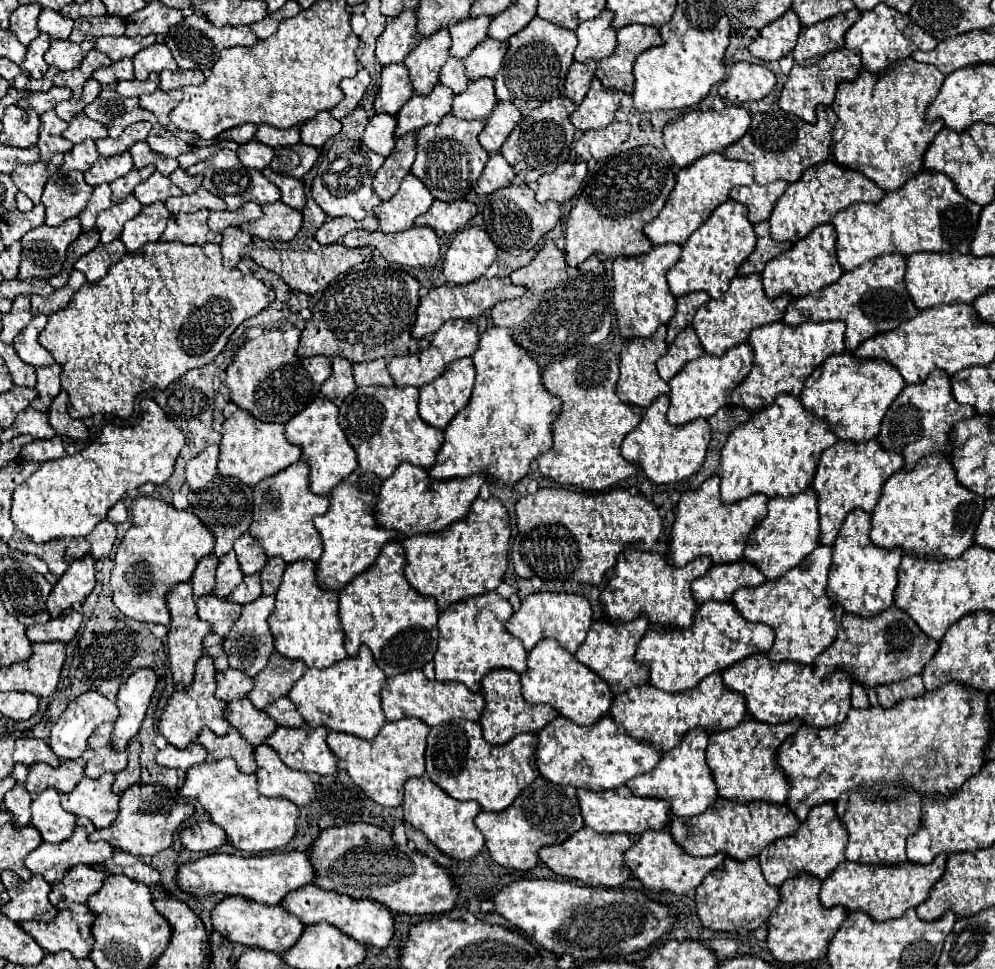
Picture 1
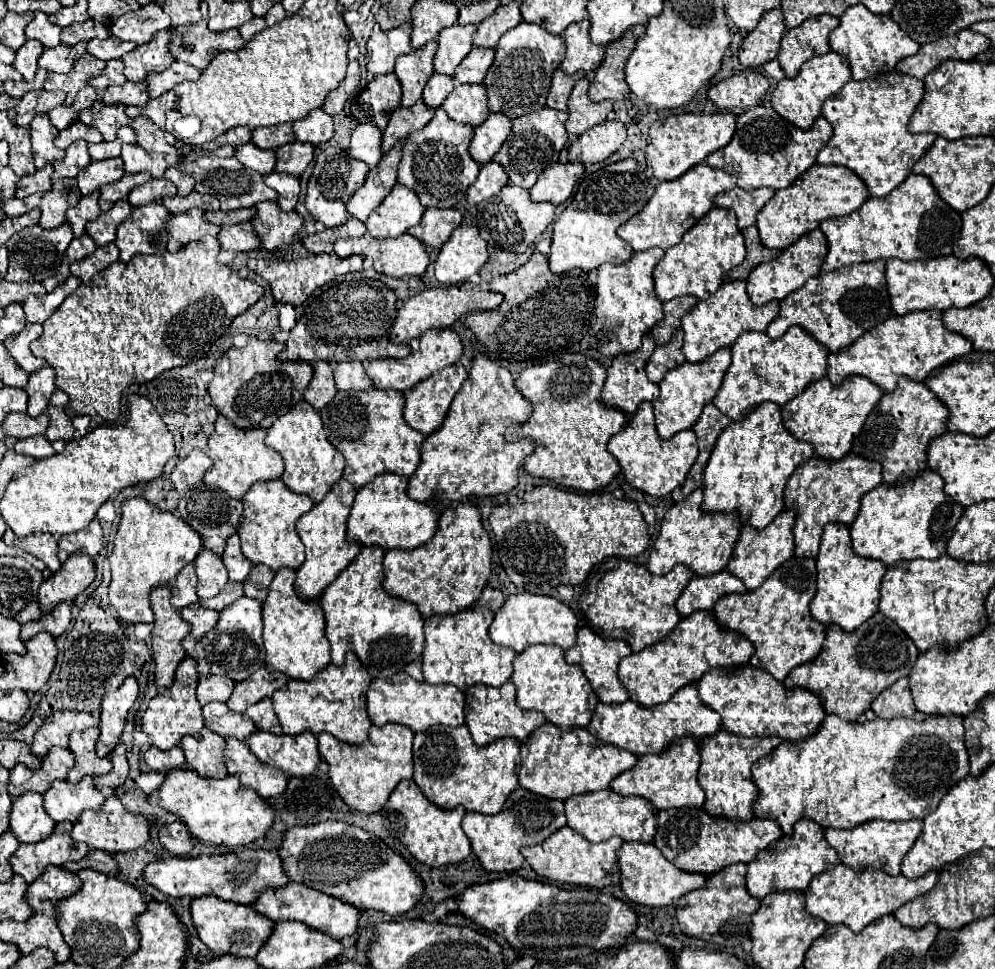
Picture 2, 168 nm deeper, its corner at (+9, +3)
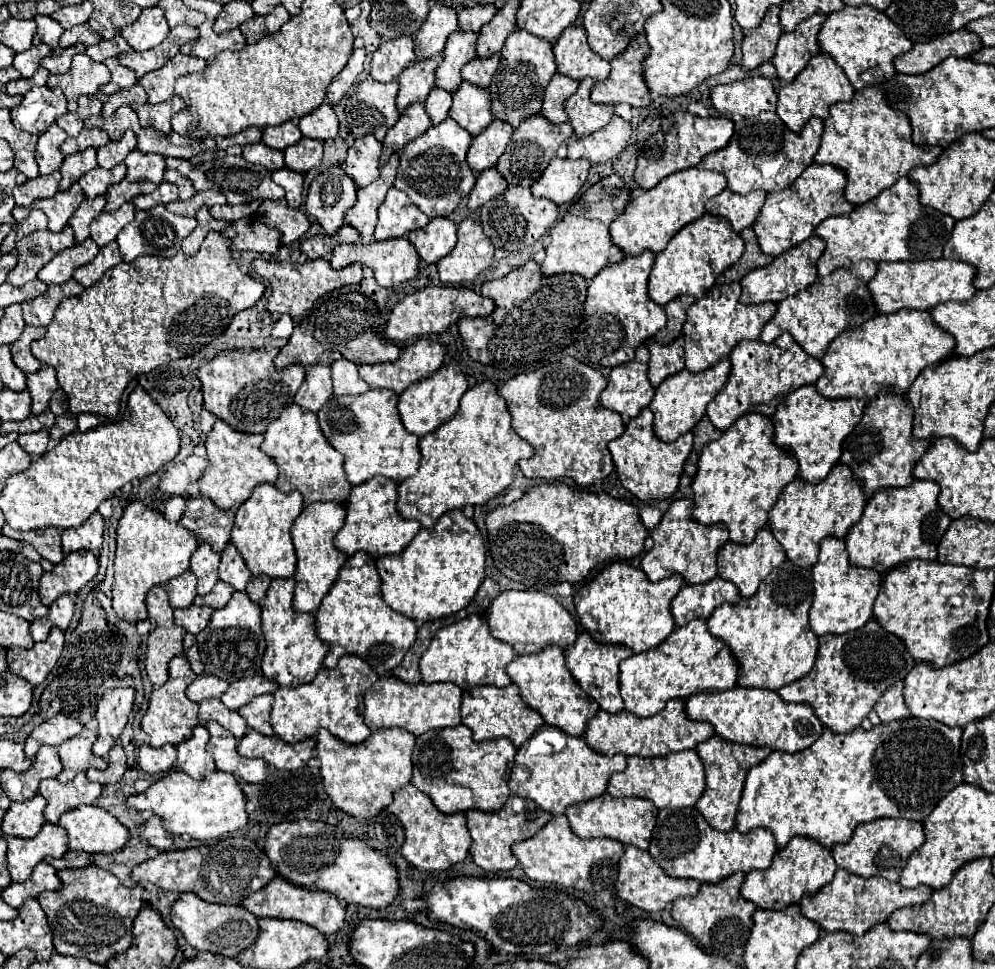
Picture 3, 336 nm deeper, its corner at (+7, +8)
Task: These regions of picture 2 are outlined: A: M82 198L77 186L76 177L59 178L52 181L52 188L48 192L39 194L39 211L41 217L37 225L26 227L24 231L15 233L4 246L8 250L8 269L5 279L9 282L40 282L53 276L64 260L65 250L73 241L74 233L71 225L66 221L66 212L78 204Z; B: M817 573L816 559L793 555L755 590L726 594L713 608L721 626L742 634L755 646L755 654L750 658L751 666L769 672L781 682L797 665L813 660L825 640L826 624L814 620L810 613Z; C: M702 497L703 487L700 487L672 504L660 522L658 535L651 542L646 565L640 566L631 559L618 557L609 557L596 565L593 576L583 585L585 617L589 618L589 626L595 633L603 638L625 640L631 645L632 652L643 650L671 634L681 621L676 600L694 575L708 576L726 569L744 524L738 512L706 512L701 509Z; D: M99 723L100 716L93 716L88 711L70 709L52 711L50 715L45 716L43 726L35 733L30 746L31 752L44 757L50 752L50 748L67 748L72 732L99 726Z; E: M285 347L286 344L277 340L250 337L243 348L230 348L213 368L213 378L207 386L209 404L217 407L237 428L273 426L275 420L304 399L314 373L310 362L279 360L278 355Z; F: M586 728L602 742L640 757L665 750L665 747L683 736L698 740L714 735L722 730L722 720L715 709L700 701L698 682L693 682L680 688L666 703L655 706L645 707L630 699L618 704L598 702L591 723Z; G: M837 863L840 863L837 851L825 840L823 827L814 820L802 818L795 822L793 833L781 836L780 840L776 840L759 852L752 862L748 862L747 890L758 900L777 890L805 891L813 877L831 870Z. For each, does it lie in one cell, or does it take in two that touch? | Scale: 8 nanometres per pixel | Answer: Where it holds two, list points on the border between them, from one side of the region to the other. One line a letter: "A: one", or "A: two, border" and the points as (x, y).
A: two, border (65, 221), (51, 228), (43, 227), (37, 223)
B: one
C: two, border (646, 565), (651, 572), (663, 574), (668, 572), (677, 563), (682, 563), (694, 574)
D: one
E: one
F: one
G: one

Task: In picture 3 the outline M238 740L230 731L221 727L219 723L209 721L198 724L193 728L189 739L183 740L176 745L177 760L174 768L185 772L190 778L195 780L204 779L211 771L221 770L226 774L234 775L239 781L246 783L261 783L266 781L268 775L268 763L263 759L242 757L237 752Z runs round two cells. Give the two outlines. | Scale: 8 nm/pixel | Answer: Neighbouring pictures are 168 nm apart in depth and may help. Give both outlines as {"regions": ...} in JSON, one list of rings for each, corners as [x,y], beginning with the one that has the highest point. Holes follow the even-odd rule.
{"regions":[[[[204,723],[209,735],[206,750],[213,756],[217,770],[234,775],[239,781],[261,783],[266,781],[268,763],[263,759],[242,757],[237,752],[238,740],[219,723]]],[[[205,724],[196,725],[189,739],[176,745],[177,760],[174,768],[195,780],[204,779],[211,771],[216,771],[213,756],[206,750],[208,742]]]]}

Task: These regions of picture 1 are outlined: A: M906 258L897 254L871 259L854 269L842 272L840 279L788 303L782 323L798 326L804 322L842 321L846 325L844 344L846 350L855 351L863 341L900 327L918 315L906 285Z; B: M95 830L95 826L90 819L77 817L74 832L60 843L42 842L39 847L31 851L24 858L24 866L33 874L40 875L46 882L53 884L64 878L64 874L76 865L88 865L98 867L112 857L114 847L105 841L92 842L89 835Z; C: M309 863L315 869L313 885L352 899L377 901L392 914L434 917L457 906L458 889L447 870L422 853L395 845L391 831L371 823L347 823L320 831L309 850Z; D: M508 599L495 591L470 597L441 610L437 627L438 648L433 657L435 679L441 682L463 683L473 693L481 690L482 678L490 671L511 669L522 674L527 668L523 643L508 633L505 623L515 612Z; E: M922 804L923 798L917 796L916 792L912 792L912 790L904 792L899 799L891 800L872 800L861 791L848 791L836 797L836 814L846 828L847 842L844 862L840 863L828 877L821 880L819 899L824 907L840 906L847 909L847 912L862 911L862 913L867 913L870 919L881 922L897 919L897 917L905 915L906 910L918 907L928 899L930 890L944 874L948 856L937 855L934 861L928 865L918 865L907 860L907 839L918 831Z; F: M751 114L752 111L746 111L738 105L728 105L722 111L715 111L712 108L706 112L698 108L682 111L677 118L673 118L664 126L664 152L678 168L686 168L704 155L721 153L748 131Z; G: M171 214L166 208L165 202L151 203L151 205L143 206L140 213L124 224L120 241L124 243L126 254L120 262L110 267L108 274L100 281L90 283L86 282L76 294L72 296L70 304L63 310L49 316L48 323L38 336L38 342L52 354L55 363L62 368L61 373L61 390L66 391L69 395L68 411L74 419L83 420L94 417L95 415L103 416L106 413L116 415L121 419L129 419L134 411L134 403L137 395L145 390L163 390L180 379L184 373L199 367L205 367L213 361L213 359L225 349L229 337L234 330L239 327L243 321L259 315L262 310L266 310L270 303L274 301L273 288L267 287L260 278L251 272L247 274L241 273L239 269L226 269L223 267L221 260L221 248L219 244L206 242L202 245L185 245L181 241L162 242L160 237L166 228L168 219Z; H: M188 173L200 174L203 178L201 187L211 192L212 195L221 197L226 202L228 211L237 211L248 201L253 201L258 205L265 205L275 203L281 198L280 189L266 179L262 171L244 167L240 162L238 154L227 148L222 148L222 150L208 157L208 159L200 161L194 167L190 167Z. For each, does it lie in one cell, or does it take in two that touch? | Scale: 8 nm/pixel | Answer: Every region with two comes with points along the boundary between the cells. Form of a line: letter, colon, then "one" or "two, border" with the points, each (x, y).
A: one
B: one
C: one
D: one
E: two, border (845, 860), (867, 863), (869, 865), (899, 864), (907, 860)
F: one
G: two, border (158, 240), (146, 242), (133, 252), (126, 254)
H: one

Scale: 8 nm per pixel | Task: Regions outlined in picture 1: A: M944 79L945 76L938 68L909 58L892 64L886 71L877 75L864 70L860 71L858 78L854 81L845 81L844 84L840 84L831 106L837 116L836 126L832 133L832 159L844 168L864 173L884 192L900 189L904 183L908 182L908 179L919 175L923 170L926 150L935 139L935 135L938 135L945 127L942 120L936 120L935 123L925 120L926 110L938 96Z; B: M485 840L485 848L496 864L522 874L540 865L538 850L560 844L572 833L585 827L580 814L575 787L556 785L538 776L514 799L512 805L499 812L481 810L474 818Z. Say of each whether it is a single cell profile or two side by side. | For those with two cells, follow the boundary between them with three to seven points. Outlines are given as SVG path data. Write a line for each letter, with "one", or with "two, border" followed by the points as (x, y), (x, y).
A: one
B: one

